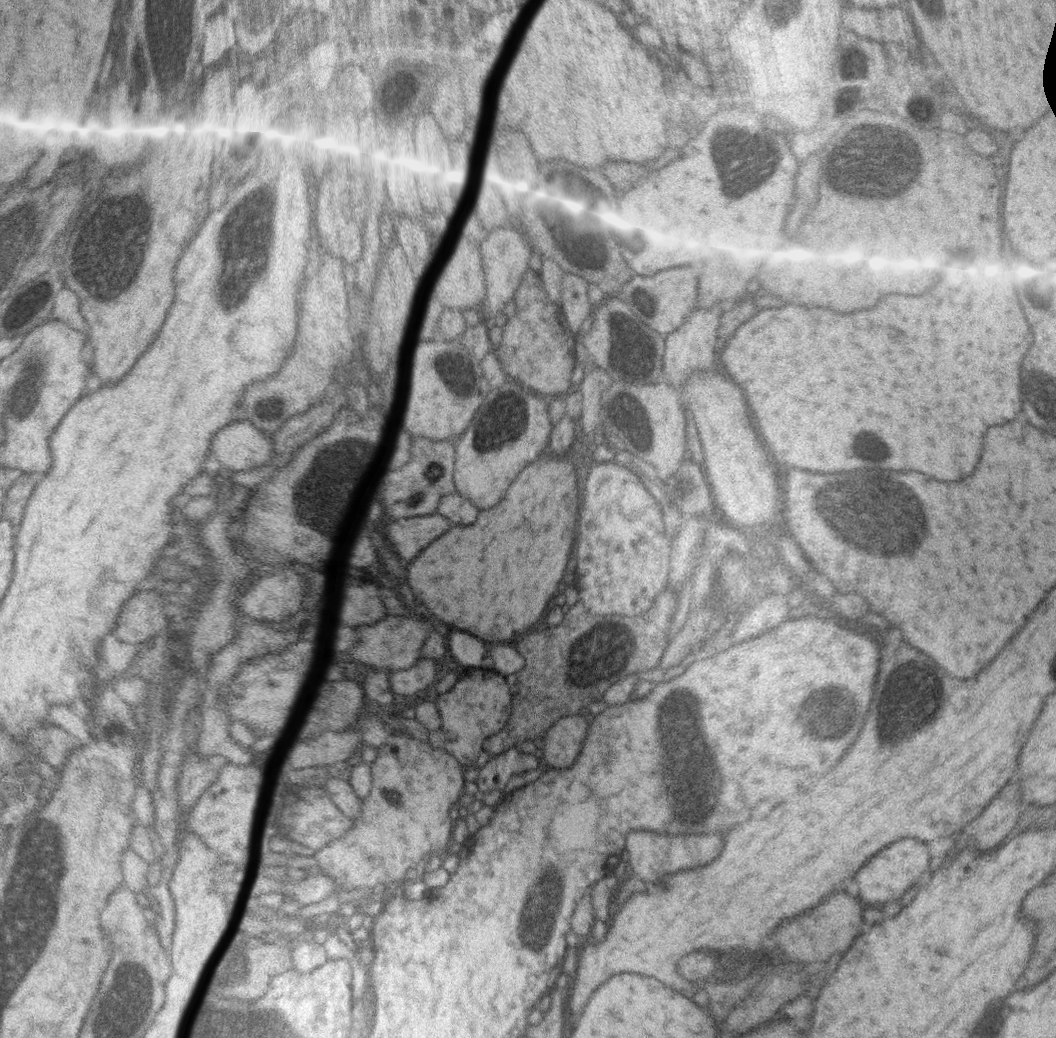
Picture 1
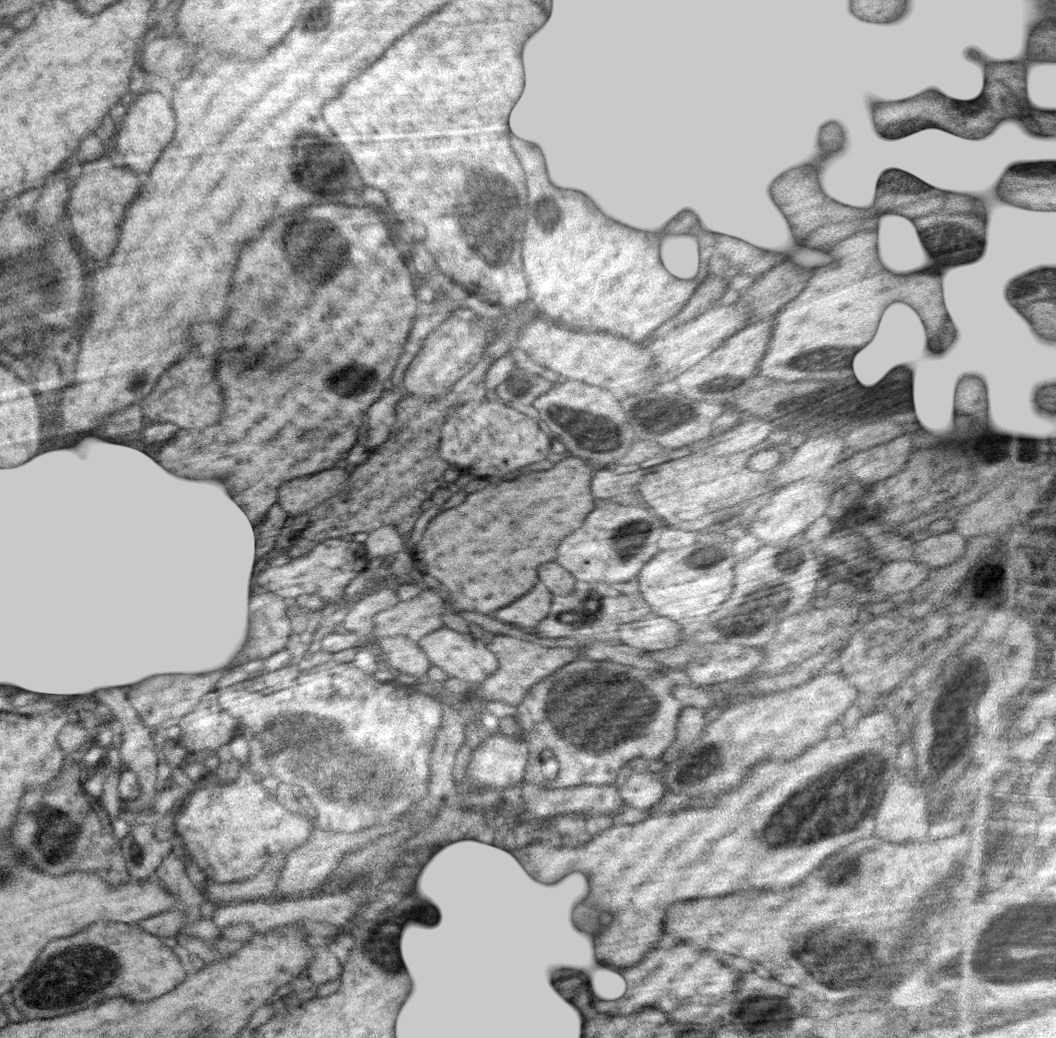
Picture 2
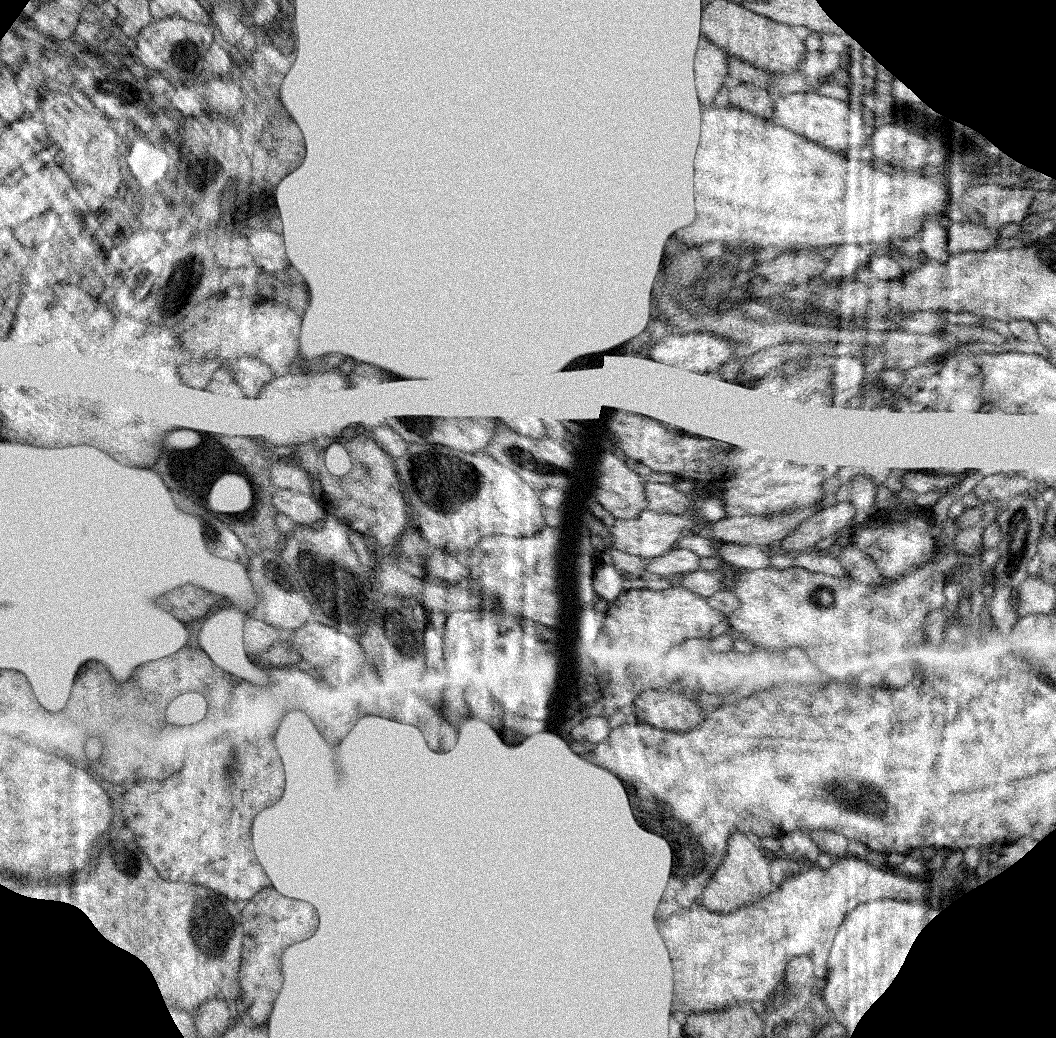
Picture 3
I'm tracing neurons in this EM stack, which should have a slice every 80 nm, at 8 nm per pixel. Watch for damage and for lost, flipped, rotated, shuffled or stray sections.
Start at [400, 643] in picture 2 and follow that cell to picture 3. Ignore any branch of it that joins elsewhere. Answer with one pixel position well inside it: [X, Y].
[666, 501]

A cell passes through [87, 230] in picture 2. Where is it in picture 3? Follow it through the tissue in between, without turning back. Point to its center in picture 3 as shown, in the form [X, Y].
[720, 1033]

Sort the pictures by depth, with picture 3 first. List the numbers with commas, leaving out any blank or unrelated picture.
3, 1, 2

